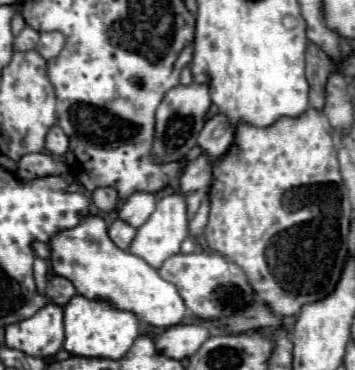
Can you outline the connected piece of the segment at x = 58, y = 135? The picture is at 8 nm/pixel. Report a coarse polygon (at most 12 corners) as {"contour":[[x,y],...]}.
{"contour":[[58,125],[46,135],[46,151],[62,157],[68,137]]}

